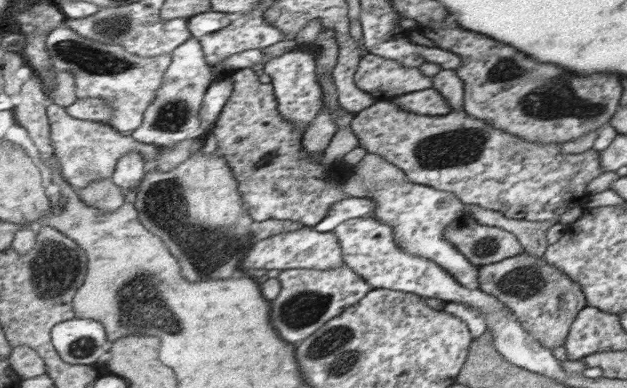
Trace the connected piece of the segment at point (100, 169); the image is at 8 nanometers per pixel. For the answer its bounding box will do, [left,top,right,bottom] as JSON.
[48,105,162,192]

